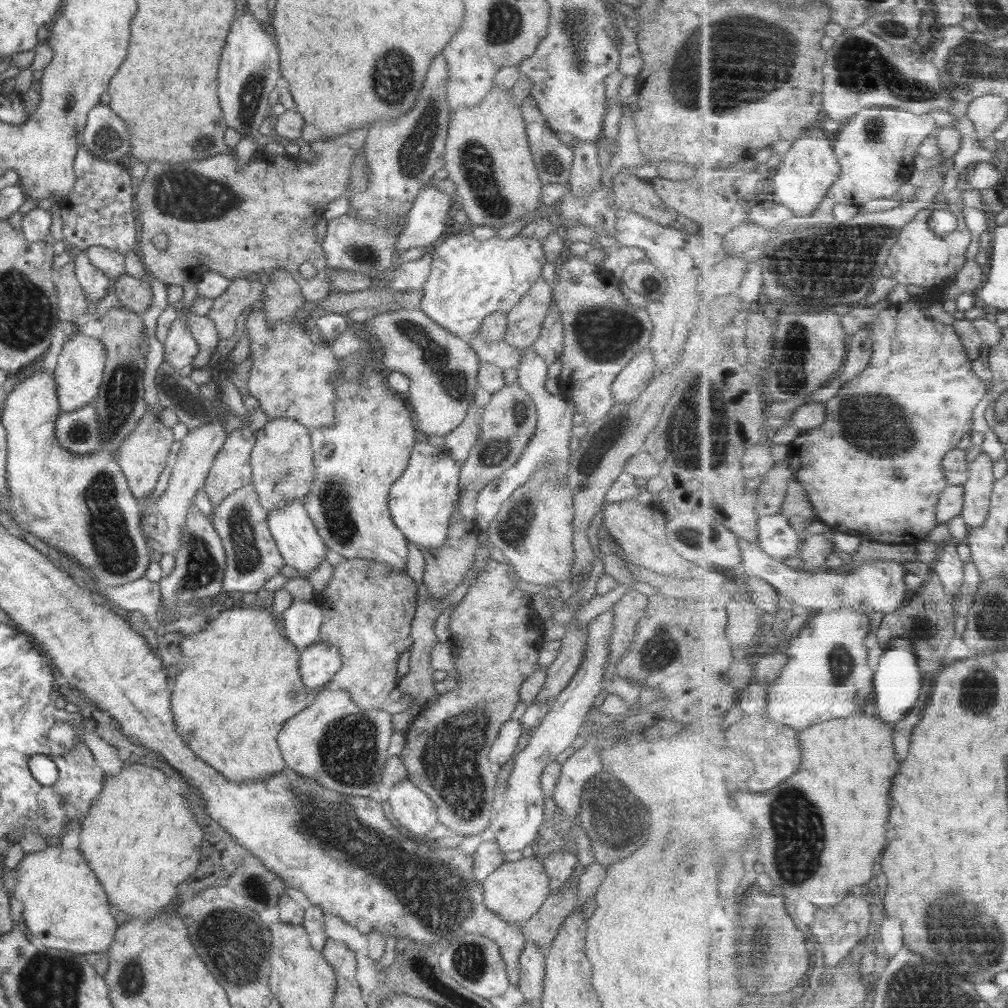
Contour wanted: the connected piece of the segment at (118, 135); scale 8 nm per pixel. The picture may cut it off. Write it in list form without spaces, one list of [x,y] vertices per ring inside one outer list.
[[[98,103],[87,115],[84,133],[80,142],[95,157],[116,162],[131,150],[126,124],[108,106]]]

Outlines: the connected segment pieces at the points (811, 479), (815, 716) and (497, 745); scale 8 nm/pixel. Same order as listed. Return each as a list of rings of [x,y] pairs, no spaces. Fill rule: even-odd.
[[[912,300],[912,301],[911,301],[911,302],[910,302],[910,303],[906,303],[906,305],[898,305],[898,304],[896,304],[896,305],[894,305],[894,304],[893,304],[893,305],[892,305],[892,306],[891,306],[891,307],[890,307],[890,308],[886,308],[886,309],[884,309],[884,310],[883,310],[883,311],[882,311],[882,312],[881,312],[881,313],[880,313],[880,314],[879,314],[879,316],[877,316],[877,317],[876,317],[876,320],[873,320],[873,321],[872,321],[872,322],[869,322],[869,324],[868,324],[868,326],[867,326],[867,328],[868,328],[868,329],[872,329],[872,330],[873,330],[873,336],[876,336],[876,338],[875,338],[875,350],[874,350],[874,358],[872,358],[872,366],[869,366],[869,367],[868,367],[868,370],[866,370],[866,372],[862,372],[862,374],[860,374],[860,376],[858,376],[858,378],[853,378],[853,379],[852,379],[852,380],[849,380],[849,381],[848,381],[848,382],[847,382],[847,383],[846,383],[846,386],[842,386],[842,387],[841,387],[841,389],[840,389],[840,390],[839,390],[839,391],[838,391],[838,393],[837,393],[837,394],[836,394],[836,396],[835,396],[835,397],[834,397],[834,398],[832,398],[832,399],[830,399],[830,400],[829,400],[829,401],[828,401],[828,402],[826,402],[826,404],[825,404],[825,412],[826,412],[826,416],[827,416],[827,417],[826,417],[826,420],[825,420],[825,423],[824,423],[824,424],[821,424],[821,425],[820,425],[820,426],[818,426],[818,428],[813,428],[813,429],[812,429],[812,430],[809,430],[809,431],[807,431],[807,432],[803,432],[803,433],[802,433],[802,434],[801,434],[801,436],[799,436],[799,437],[798,437],[798,438],[797,438],[797,439],[796,439],[796,440],[795,440],[795,441],[794,441],[794,442],[793,442],[793,443],[792,443],[792,444],[791,444],[791,445],[790,445],[790,452],[789,452],[789,455],[788,455],[788,456],[789,456],[789,457],[788,457],[788,459],[789,459],[789,461],[790,461],[790,465],[791,465],[791,469],[792,469],[792,470],[793,470],[793,471],[794,471],[794,472],[795,472],[795,478],[796,478],[796,479],[797,479],[797,480],[799,480],[799,481],[800,481],[800,482],[801,482],[801,484],[802,484],[802,486],[804,486],[804,487],[805,487],[805,489],[806,489],[806,492],[807,492],[807,495],[808,495],[808,498],[809,498],[809,500],[810,500],[810,501],[811,501],[811,502],[812,502],[812,503],[813,503],[813,506],[814,506],[814,507],[815,507],[815,511],[816,511],[816,512],[817,512],[817,516],[818,516],[818,517],[819,517],[819,518],[820,518],[820,520],[821,520],[821,521],[823,521],[823,522],[824,522],[824,523],[827,523],[827,524],[828,524],[828,525],[829,525],[829,526],[830,526],[830,527],[831,527],[831,528],[832,528],[832,529],[833,529],[833,530],[834,530],[834,531],[835,531],[835,532],[838,532],[838,531],[839,531],[839,532],[846,532],[846,533],[849,533],[849,534],[852,534],[852,535],[857,535],[857,536],[860,536],[860,537],[862,537],[862,538],[864,538],[864,539],[865,539],[865,540],[866,540],[866,541],[877,541],[877,542],[882,542],[882,543],[884,543],[884,544],[902,544],[902,545],[917,545],[917,544],[919,544],[919,543],[920,543],[920,542],[926,542],[926,537],[927,537],[927,536],[928,536],[928,535],[929,535],[929,534],[930,534],[930,532],[932,532],[932,530],[934,530],[934,528],[936,528],[936,526],[938,526],[938,525],[939,525],[939,524],[940,524],[940,522],[938,522],[938,515],[937,515],[937,510],[938,510],[938,505],[939,505],[939,504],[940,504],[940,499],[941,499],[941,496],[942,496],[942,493],[943,493],[943,492],[944,492],[944,491],[945,491],[945,490],[946,490],[946,488],[948,488],[948,487],[949,487],[949,486],[950,486],[950,485],[951,485],[951,484],[950,484],[950,483],[949,483],[949,479],[948,479],[948,477],[947,477],[947,476],[946,476],[946,469],[945,469],[945,463],[944,463],[944,462],[945,462],[945,458],[946,458],[946,455],[948,455],[948,454],[949,454],[949,452],[952,452],[952,451],[953,451],[953,450],[956,450],[956,449],[957,449],[957,448],[958,448],[958,447],[959,447],[959,444],[960,444],[960,442],[962,442],[962,441],[963,441],[963,440],[964,440],[964,436],[966,436],[966,434],[968,434],[968,432],[971,432],[971,430],[972,430],[972,428],[974,428],[974,410],[976,410],[976,406],[979,406],[979,405],[980,405],[980,401],[981,401],[981,400],[982,400],[982,398],[985,398],[985,397],[986,397],[986,396],[989,396],[989,393],[990,393],[990,391],[989,391],[989,390],[988,390],[988,387],[987,387],[987,386],[986,386],[986,382],[984,382],[984,380],[982,380],[982,378],[980,378],[980,376],[978,376],[978,374],[976,374],[976,372],[974,372],[974,368],[972,368],[972,361],[973,361],[973,360],[972,360],[972,359],[970,359],[970,356],[969,356],[969,353],[968,353],[968,350],[967,350],[967,348],[966,348],[966,345],[965,345],[965,344],[964,344],[964,343],[963,343],[963,342],[962,342],[962,339],[961,339],[961,336],[960,336],[960,334],[958,334],[958,332],[956,332],[956,329],[955,329],[955,325],[954,325],[954,324],[953,324],[953,325],[946,325],[946,324],[943,324],[943,323],[942,323],[942,322],[936,322],[936,320],[932,320],[932,319],[930,319],[930,318],[928,318],[928,317],[926,317],[926,314],[925,314],[925,313],[924,313],[924,311],[922,311],[922,309],[923,309],[923,303],[922,303],[922,300]],[[888,438],[894,438],[894,440],[896,440],[896,438],[906,438],[906,452],[904,452],[904,442],[896,442],[896,446],[894,446],[894,442],[892,442],[892,444],[890,444],[890,446],[886,446],[886,448],[884,448],[884,446],[882,446],[882,444],[880,444],[880,442],[884,442],[884,440],[886,440],[886,444],[888,444]]]
[[[854,608],[838,610],[819,610],[817,615],[798,634],[784,652],[789,656],[789,663],[778,682],[769,689],[770,720],[778,724],[788,724],[792,728],[808,728],[832,718],[846,718],[858,712],[870,698],[874,690],[874,670],[870,668],[870,654],[866,638],[872,630],[872,618],[868,612]]]
[[[507,720],[500,729],[496,740],[490,749],[490,762],[494,764],[494,772],[500,770],[498,766],[504,766],[510,756],[517,750],[518,742],[520,742],[520,736],[524,736],[523,726],[518,720]]]

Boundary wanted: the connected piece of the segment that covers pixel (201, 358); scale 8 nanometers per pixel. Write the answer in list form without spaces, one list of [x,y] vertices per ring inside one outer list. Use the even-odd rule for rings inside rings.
[[[191,312],[188,314],[188,317],[186,315],[185,325],[198,344],[198,354],[194,356],[192,365],[194,368],[204,367],[210,364],[211,356],[216,351],[216,347],[220,341],[218,337],[219,333],[209,316],[200,317],[195,314],[192,315]]]

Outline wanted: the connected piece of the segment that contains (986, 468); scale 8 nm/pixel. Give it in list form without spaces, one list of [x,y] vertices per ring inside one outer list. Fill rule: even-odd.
[[[982,452],[971,463],[971,477],[965,484],[966,502],[961,514],[969,531],[981,527],[989,519],[997,483],[994,461],[993,456]]]

